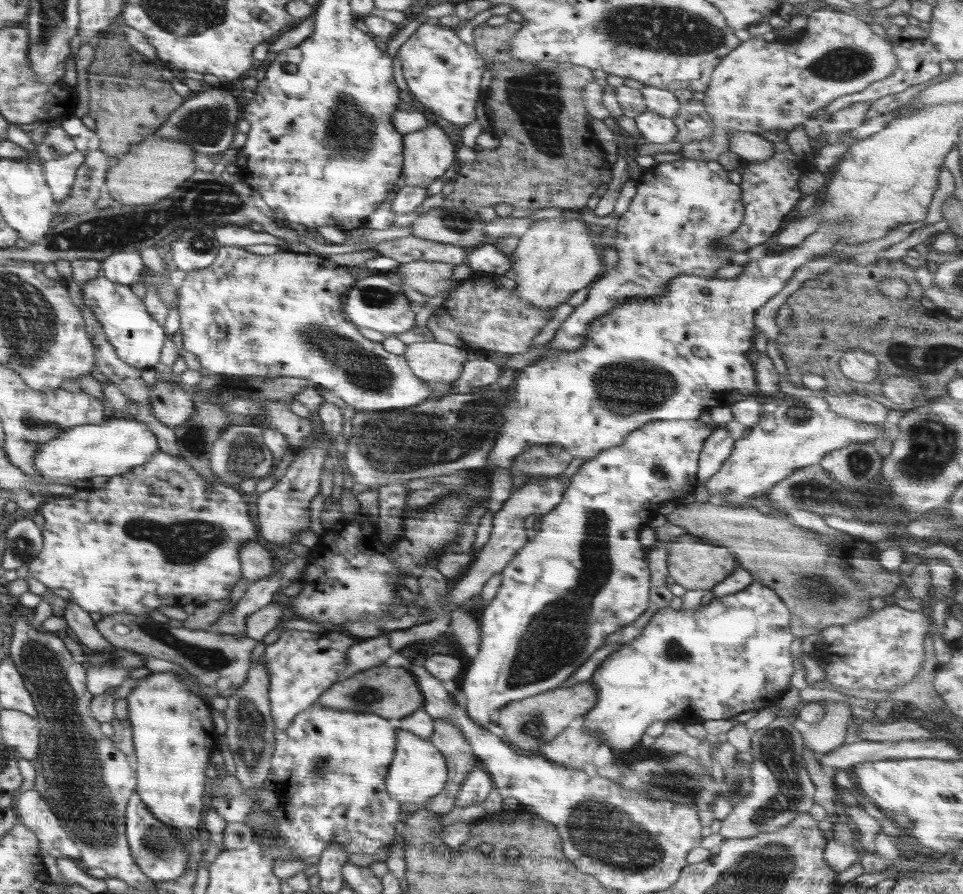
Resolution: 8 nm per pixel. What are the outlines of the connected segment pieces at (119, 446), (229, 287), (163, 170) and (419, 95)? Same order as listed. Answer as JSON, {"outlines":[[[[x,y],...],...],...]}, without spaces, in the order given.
{"outlines":[[[[118,415],[108,416],[100,424],[85,424],[72,427],[56,436],[51,442],[43,444],[35,456],[35,468],[41,473],[46,482],[67,484],[78,478],[92,478],[92,476],[122,475],[130,469],[146,465],[157,452],[158,440],[150,432],[148,424],[135,418]]],[[[220,246],[217,250],[214,262],[200,270],[192,270],[186,274],[182,286],[179,288],[178,315],[180,316],[180,332],[182,333],[182,344],[185,352],[194,354],[198,358],[201,367],[209,370],[211,374],[230,376],[264,376],[263,378],[280,378],[280,376],[292,376],[292,378],[304,378],[311,386],[332,392],[337,398],[353,406],[357,411],[391,411],[410,408],[422,404],[424,400],[434,394],[434,390],[418,379],[411,371],[407,361],[402,355],[394,355],[387,352],[380,342],[372,342],[364,338],[360,328],[353,322],[347,320],[342,306],[348,291],[357,281],[354,278],[354,269],[340,266],[327,258],[310,255],[309,253],[297,253],[290,251],[277,251],[274,254],[253,254],[244,247]]],[[[164,137],[149,138],[132,145],[127,153],[119,156],[108,170],[106,184],[115,202],[125,205],[150,204],[171,195],[189,179],[197,167],[194,164],[196,151],[188,144]]],[[[424,22],[400,46],[397,57],[402,63],[402,74],[407,82],[406,86],[408,86],[411,96],[416,97],[417,102],[421,102],[426,108],[436,113],[436,116],[440,116],[440,118],[461,129],[477,120],[475,108],[482,95],[481,80],[485,71],[484,59],[478,54],[473,45],[464,43],[458,37],[457,28]]]]}

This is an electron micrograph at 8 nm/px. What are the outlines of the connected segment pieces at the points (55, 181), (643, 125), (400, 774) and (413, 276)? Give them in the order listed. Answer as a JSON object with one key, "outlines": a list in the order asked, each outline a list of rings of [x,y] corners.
{"outlines":[[[[75,150],[58,160],[43,161],[47,184],[55,194],[56,204],[70,196],[78,167],[86,158],[86,151]]],[[[646,109],[636,116],[636,125],[645,142],[666,144],[678,134],[677,125],[672,119],[662,116],[657,112]]],[[[396,730],[395,753],[388,767],[388,775],[384,779],[386,792],[393,800],[400,804],[415,802],[416,805],[422,806],[442,791],[447,778],[448,768],[444,756],[430,740],[414,736],[406,730]]],[[[417,260],[399,265],[397,272],[401,276],[402,284],[408,288],[418,290],[423,295],[446,296],[458,286],[451,279],[454,268],[456,265],[449,262]]]]}

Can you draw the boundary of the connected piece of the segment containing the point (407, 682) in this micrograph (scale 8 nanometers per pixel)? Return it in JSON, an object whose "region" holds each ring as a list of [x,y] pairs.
{"region":[[[378,665],[334,683],[319,696],[316,704],[343,711],[372,713],[397,722],[420,709],[424,704],[424,695],[416,677],[408,669]]]}

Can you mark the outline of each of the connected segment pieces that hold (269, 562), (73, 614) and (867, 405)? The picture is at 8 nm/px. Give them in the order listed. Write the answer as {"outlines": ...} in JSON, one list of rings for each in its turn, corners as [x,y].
{"outlines":[[[[246,542],[240,548],[240,564],[241,573],[248,585],[254,584],[262,578],[270,578],[276,572],[270,552],[258,542]]],[[[71,599],[67,600],[68,605],[62,615],[68,623],[70,630],[76,634],[79,643],[87,651],[106,652],[113,648],[112,643],[96,629],[95,616],[82,610]]],[[[858,393],[845,394],[840,396],[828,396],[826,398],[828,406],[834,413],[852,419],[864,420],[864,422],[884,422],[887,421],[886,406],[878,404],[867,395]]]]}

